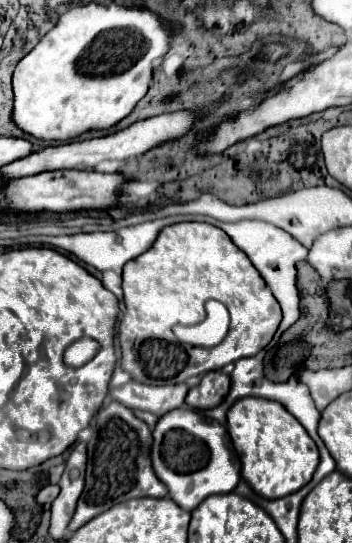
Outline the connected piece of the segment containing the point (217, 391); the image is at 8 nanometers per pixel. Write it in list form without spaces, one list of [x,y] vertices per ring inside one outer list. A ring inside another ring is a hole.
[[[210,371],[188,391],[186,405],[192,409],[212,409],[224,401],[230,391],[230,377],[222,371]]]

